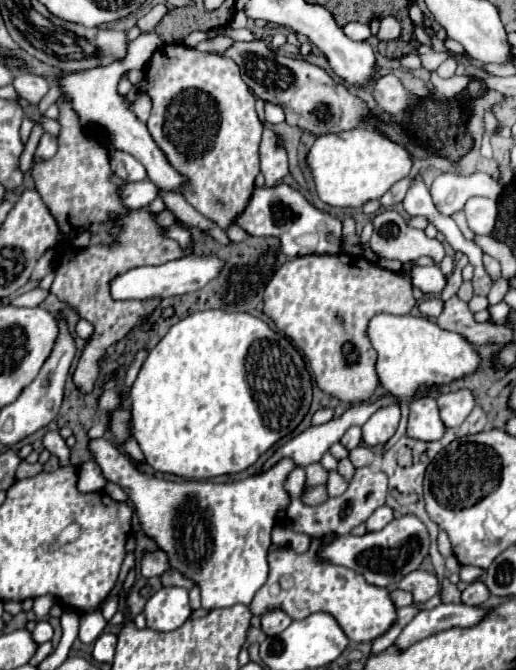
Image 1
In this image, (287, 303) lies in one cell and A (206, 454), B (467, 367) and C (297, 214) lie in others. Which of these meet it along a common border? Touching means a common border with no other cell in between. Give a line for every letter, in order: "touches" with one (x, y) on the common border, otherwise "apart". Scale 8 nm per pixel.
A: touches (291, 344)
B: touches (372, 344)
C: touches (317, 254)

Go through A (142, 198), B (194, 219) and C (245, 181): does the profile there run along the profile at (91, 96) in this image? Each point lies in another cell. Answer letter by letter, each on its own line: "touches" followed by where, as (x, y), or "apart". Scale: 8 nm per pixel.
A: touches (154, 183)
B: touches (171, 191)
C: touches (166, 156)

